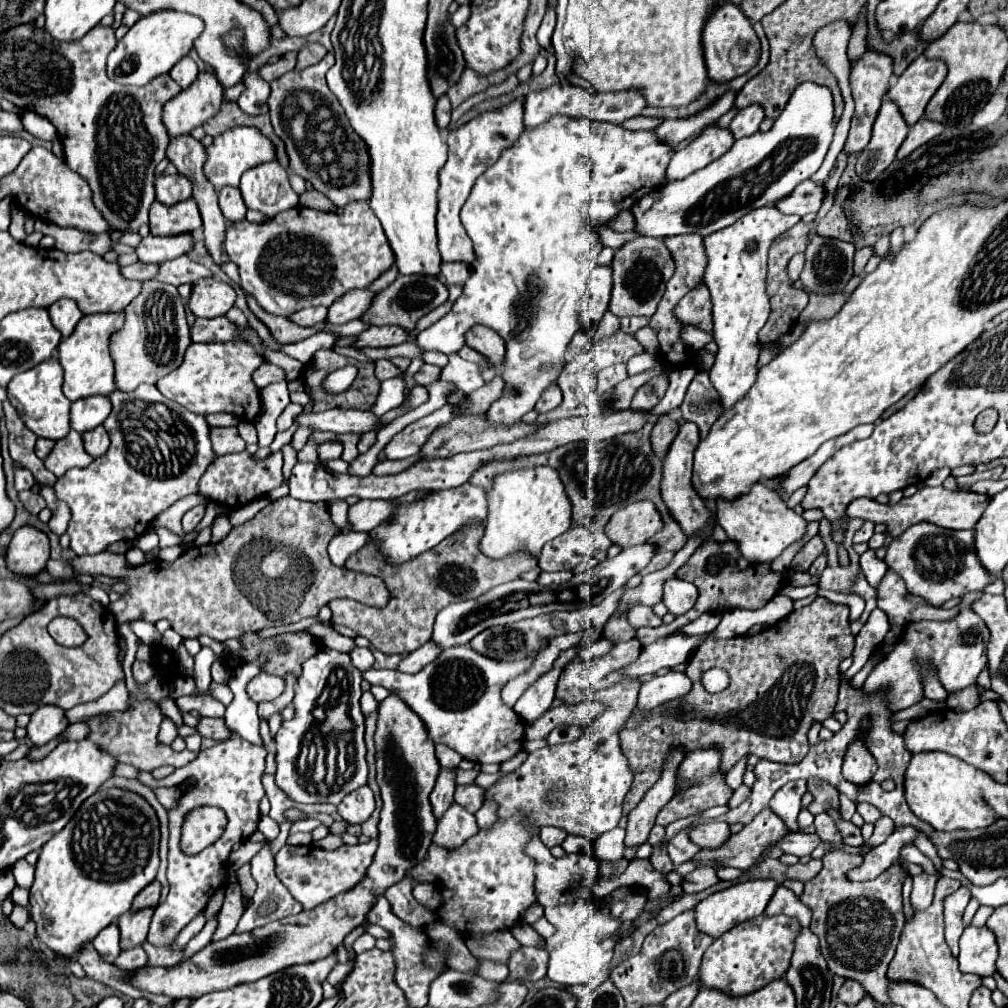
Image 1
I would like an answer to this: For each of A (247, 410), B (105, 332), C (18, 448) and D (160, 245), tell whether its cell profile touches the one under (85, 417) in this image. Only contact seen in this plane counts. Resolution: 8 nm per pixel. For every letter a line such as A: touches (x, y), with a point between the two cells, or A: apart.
A: apart
B: touches (89, 395)
C: apart
D: apart

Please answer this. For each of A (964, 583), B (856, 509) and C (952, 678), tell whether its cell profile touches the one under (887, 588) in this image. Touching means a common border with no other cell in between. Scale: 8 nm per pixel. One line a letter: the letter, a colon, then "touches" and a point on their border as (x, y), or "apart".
A: touches (900, 576)
B: apart
C: touches (932, 620)

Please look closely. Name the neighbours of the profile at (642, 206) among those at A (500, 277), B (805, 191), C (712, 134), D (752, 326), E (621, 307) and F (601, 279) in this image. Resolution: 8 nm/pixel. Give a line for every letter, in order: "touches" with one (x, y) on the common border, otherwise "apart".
A: touches (648, 193)
B: touches (791, 190)
C: touches (703, 166)
D: touches (738, 219)
E: touches (651, 236)
F: apart

